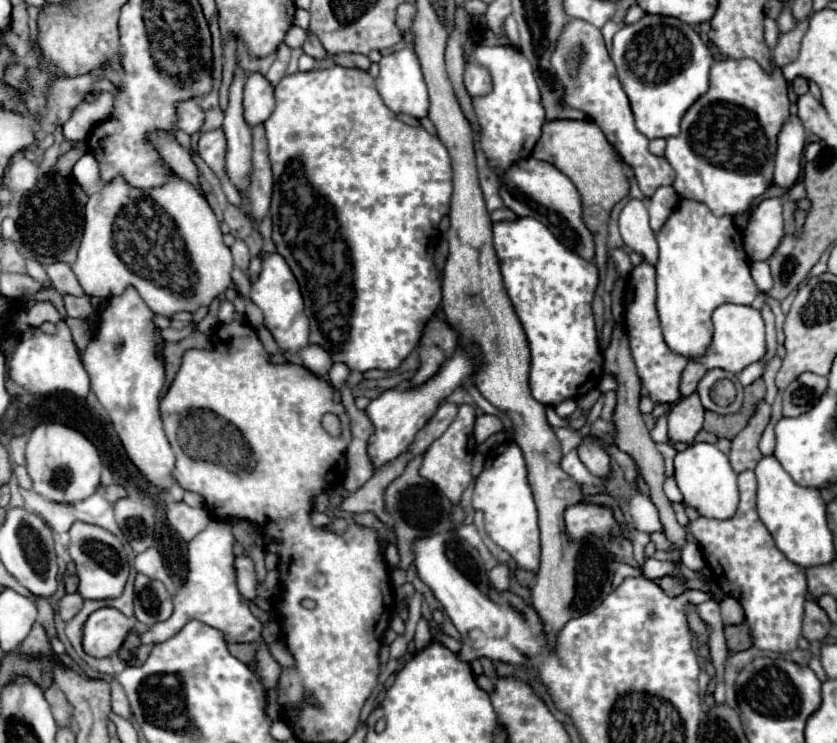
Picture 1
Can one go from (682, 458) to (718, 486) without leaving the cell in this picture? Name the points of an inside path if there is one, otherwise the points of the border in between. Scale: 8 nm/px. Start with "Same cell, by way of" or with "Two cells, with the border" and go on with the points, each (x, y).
Same cell, by way of (704, 477)

